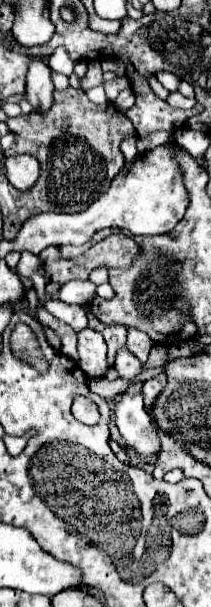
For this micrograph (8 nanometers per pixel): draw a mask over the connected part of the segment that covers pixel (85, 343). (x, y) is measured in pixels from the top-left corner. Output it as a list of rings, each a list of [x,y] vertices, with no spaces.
[[[84,328],[78,332],[78,366],[88,376],[102,376],[108,368],[106,364],[106,342],[102,334]]]

